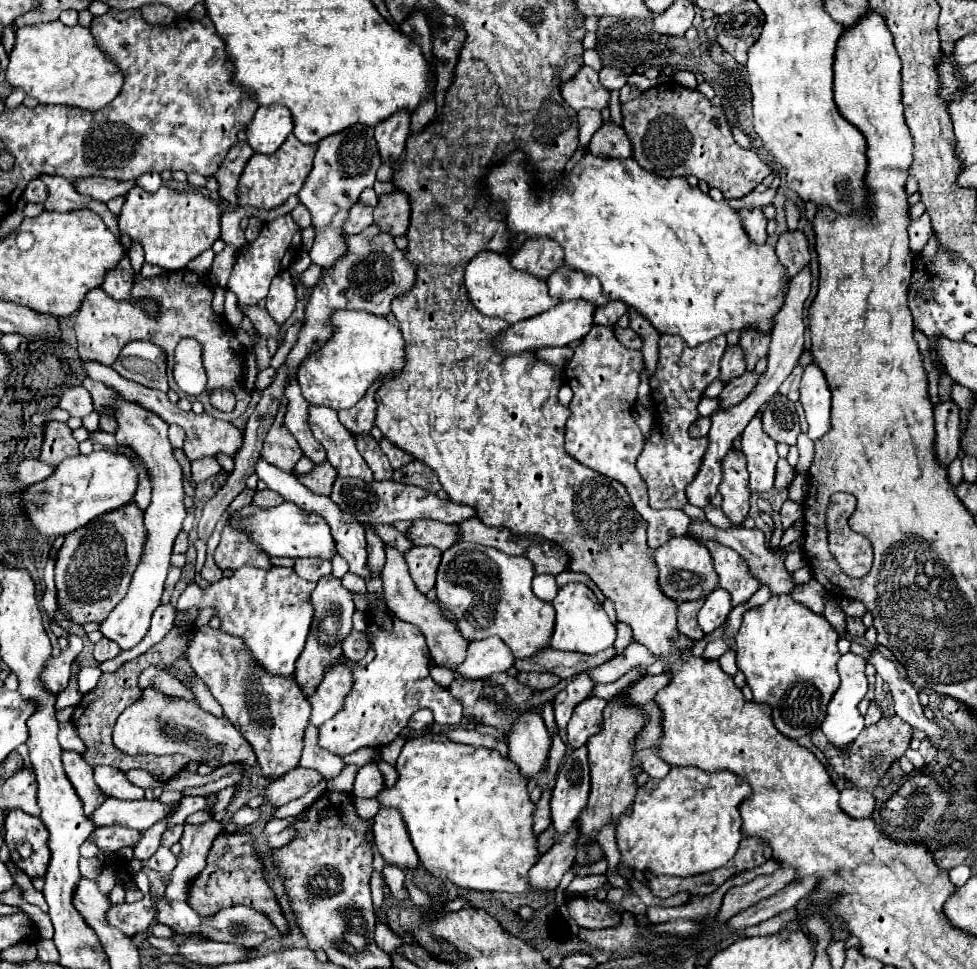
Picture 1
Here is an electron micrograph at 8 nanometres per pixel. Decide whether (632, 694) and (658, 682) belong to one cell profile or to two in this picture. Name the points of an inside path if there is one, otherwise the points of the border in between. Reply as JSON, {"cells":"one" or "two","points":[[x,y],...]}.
{"cells":"one","points":[[645,691]]}

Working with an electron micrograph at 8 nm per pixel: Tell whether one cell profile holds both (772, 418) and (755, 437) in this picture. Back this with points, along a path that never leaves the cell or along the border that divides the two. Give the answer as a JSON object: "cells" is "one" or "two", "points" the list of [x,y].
{"cells":"two","points":[[761,418],[763,430],[773,440],[775,440],[776,443]]}

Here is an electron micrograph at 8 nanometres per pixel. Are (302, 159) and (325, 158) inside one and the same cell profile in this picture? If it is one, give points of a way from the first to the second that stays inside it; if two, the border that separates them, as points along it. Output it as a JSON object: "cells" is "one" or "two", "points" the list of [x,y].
{"cells":"two","points":[[297,195],[303,187],[309,172],[313,169],[318,145]]}

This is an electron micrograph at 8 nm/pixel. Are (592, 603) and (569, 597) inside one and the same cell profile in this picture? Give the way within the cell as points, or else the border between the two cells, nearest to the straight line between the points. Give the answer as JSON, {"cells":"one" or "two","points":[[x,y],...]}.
{"cells":"one","points":[[568,598]]}

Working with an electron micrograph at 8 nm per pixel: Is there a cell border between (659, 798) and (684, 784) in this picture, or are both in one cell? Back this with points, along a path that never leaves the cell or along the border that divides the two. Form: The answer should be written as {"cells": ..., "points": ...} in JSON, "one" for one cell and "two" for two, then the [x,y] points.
{"cells":"one","points":[[659,795],[671,792],[675,787]]}

